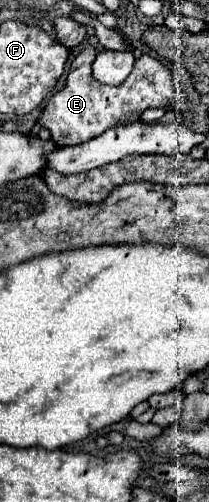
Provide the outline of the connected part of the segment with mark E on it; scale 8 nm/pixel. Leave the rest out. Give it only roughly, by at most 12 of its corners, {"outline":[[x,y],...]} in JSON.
{"outline":[[82,49],[38,123],[60,147],[140,121],[150,107],[192,109],[152,55],[126,83],[92,77]]}

